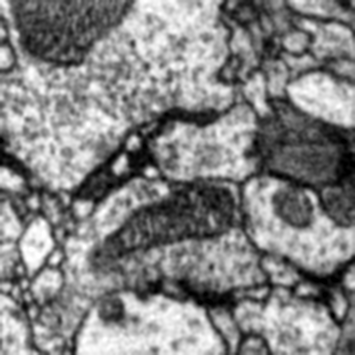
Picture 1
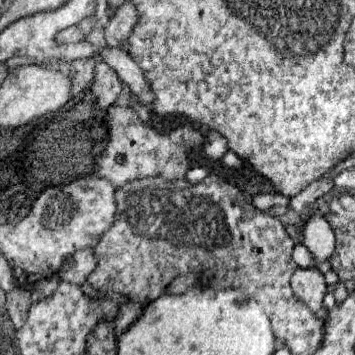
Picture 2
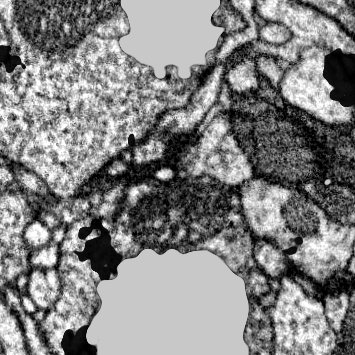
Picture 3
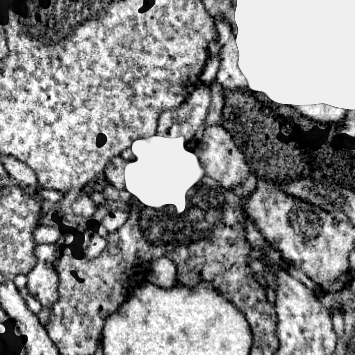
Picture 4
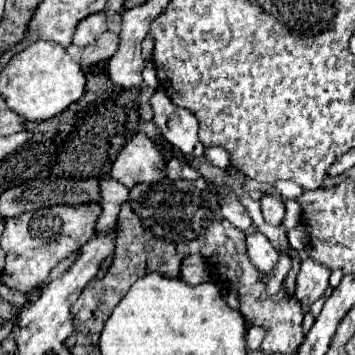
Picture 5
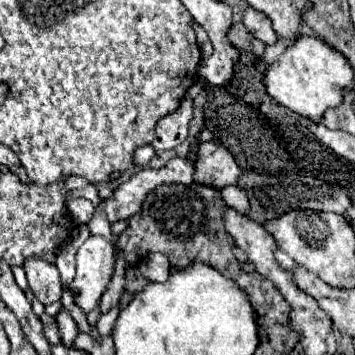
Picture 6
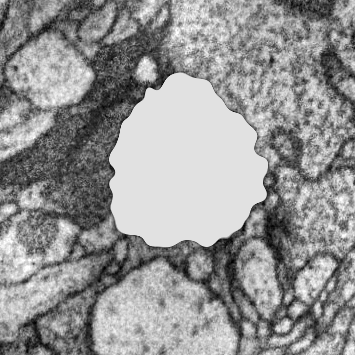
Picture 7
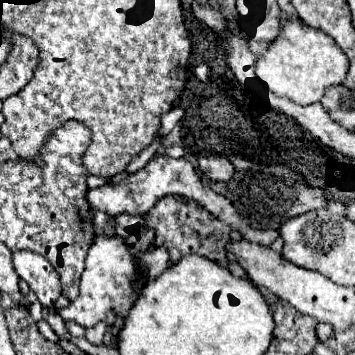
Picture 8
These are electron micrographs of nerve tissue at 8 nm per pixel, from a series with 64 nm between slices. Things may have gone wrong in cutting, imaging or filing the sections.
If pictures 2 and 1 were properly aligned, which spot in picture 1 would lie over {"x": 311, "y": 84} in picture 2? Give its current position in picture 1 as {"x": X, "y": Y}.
{"x": 43, "y": 84}

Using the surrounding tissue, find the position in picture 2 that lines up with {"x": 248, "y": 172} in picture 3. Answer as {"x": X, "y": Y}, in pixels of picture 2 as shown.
{"x": 106, "y": 172}

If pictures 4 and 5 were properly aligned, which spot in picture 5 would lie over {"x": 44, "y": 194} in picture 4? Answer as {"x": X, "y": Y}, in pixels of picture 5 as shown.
{"x": 310, "y": 194}

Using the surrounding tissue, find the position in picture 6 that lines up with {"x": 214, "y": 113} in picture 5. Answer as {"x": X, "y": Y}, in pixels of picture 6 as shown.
{"x": 140, "y": 113}

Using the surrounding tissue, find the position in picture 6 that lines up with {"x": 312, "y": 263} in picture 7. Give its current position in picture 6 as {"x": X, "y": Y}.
{"x": 42, "y": 263}

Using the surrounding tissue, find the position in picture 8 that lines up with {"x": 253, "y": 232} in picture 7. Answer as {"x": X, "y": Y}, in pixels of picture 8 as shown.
{"x": 101, "y": 232}

